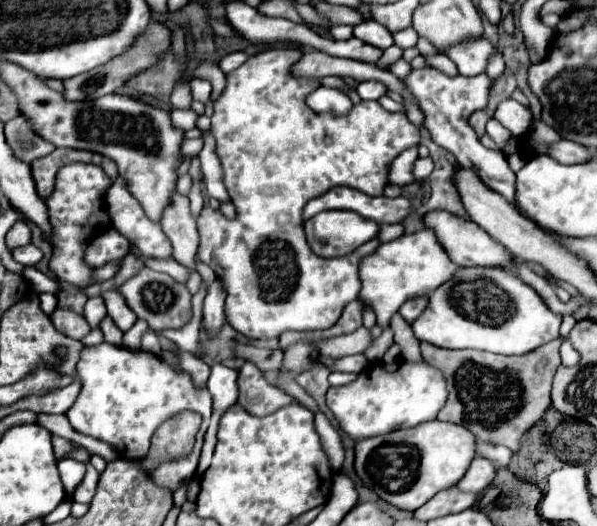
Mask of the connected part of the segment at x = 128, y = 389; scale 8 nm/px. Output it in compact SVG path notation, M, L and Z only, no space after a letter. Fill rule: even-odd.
M107 342L97 346L85 346L81 350L81 358L77 362L77 374L83 386L75 404L69 408L67 418L77 432L83 432L87 436L111 444L119 454L119 458L143 460L149 452L153 426L159 426L173 412L181 410L201 412L203 424L199 428L195 448L183 458L157 464L151 474L157 486L173 492L185 482L185 476L193 476L199 462L201 438L207 432L209 416L213 412L213 398L207 386L195 386L193 378L187 372L175 370L173 366L169 366L151 352L127 350L123 346L113 346Z

